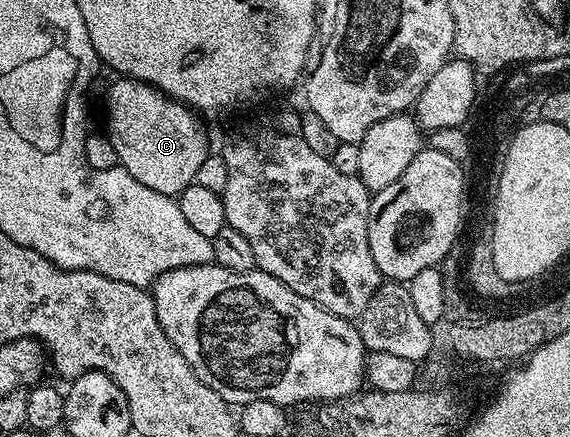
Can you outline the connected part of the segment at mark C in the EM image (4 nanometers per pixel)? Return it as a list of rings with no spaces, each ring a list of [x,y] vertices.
[[[122,76],[107,90],[107,127],[113,148],[119,157],[119,166],[133,176],[133,180],[141,180],[145,188],[153,188],[153,192],[177,196],[183,189],[194,183],[197,168],[201,168],[201,160],[209,153],[207,134],[203,131],[200,115],[191,107],[183,105],[176,98],[160,92],[156,86],[148,82],[138,82],[135,78]]]

